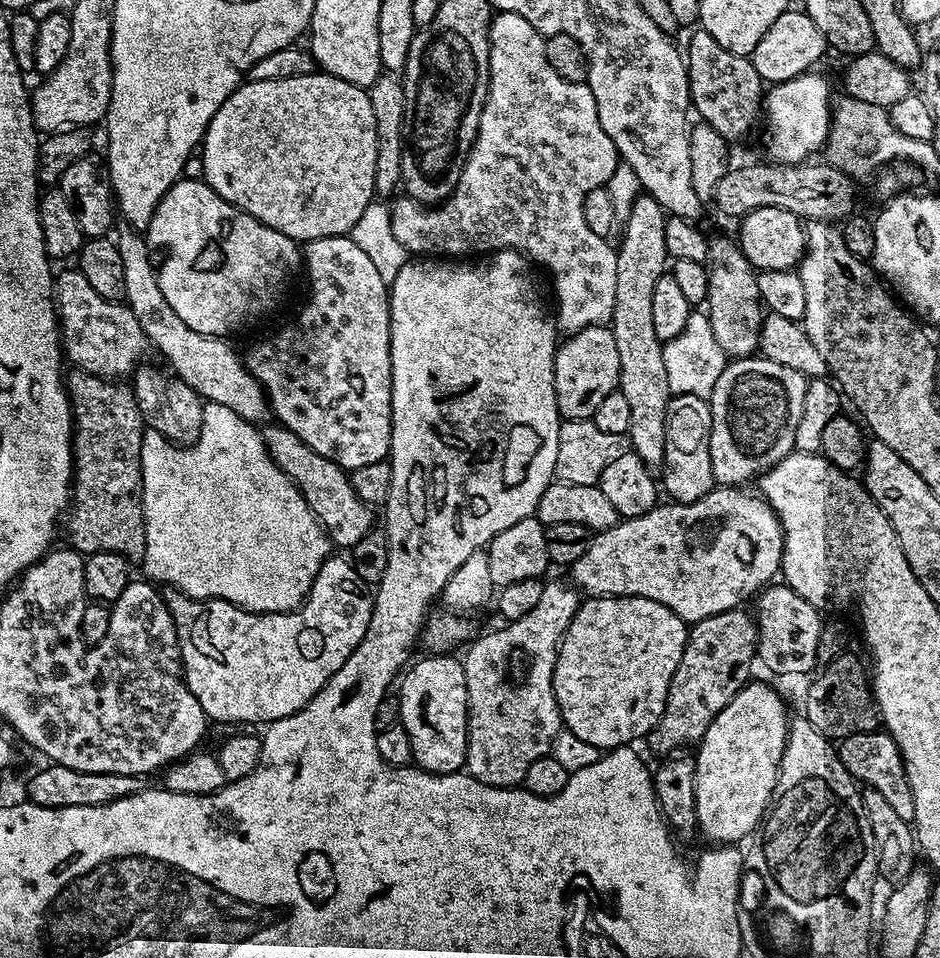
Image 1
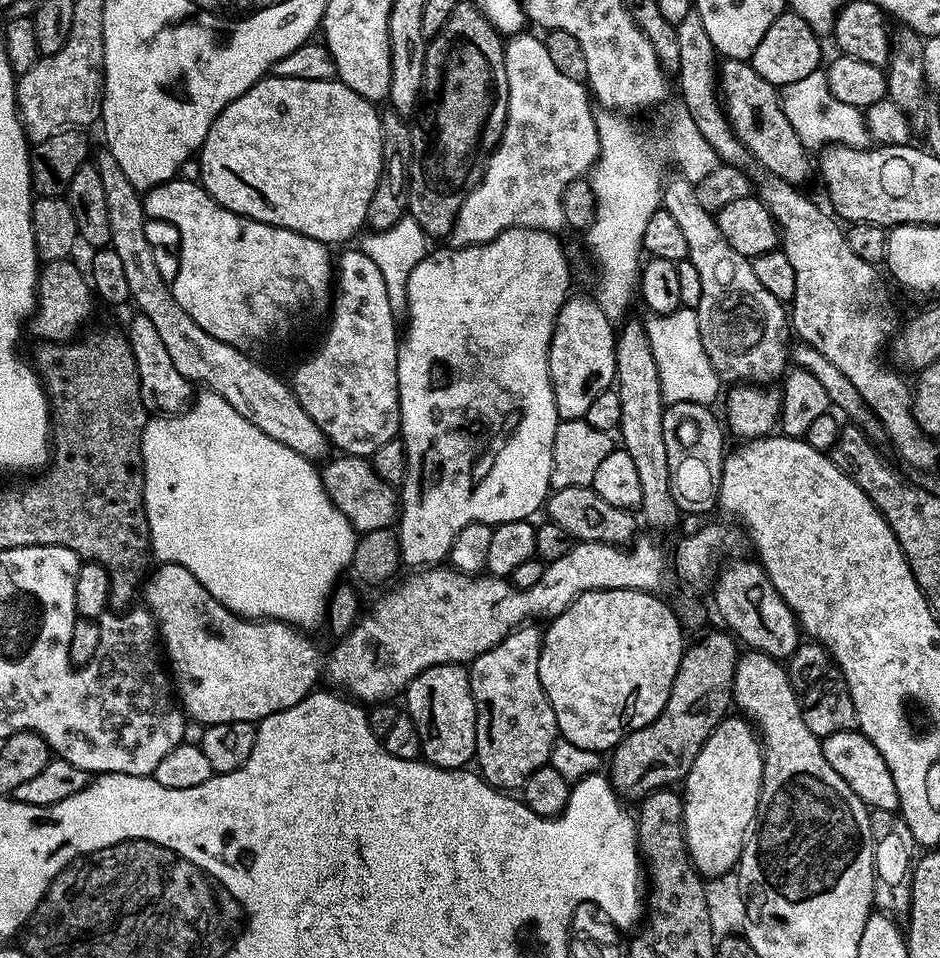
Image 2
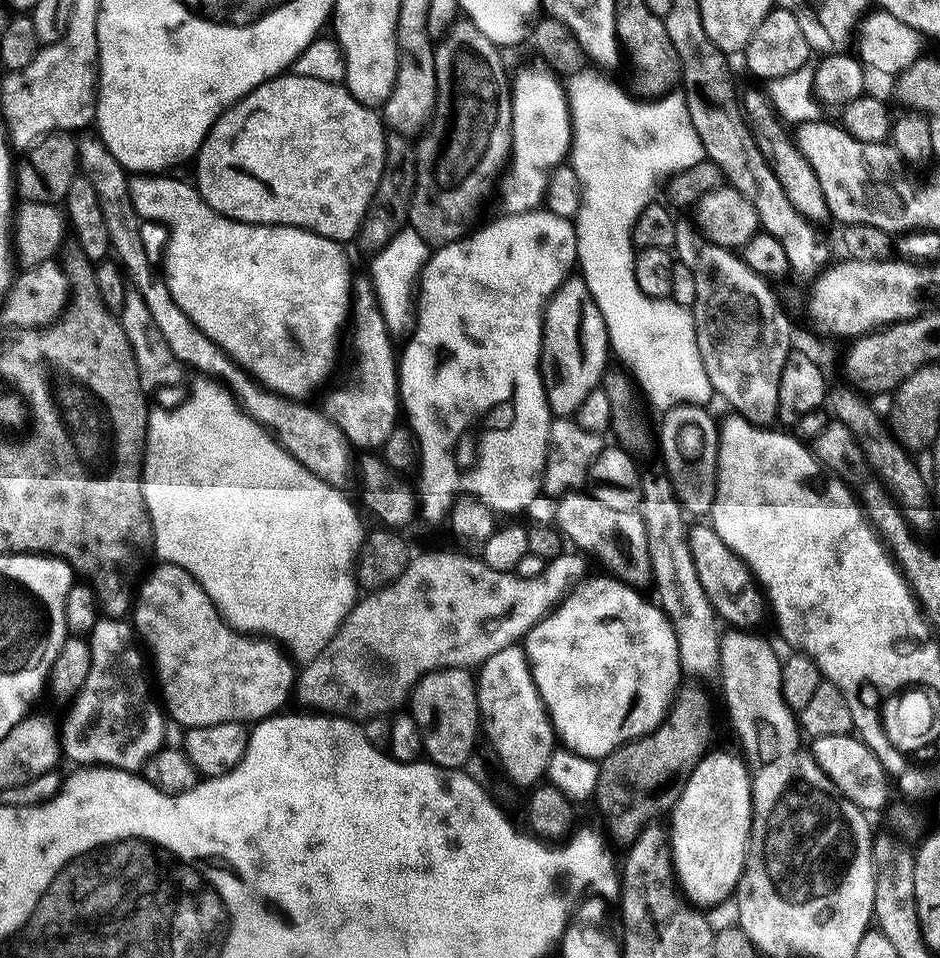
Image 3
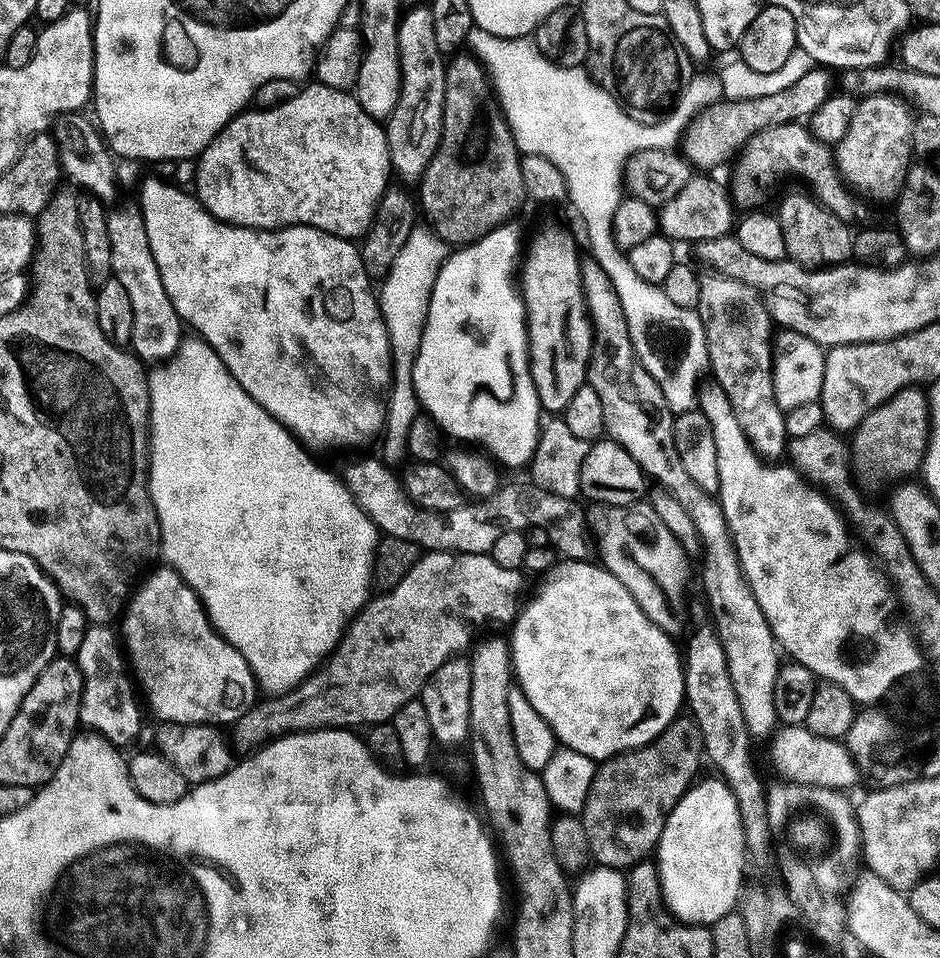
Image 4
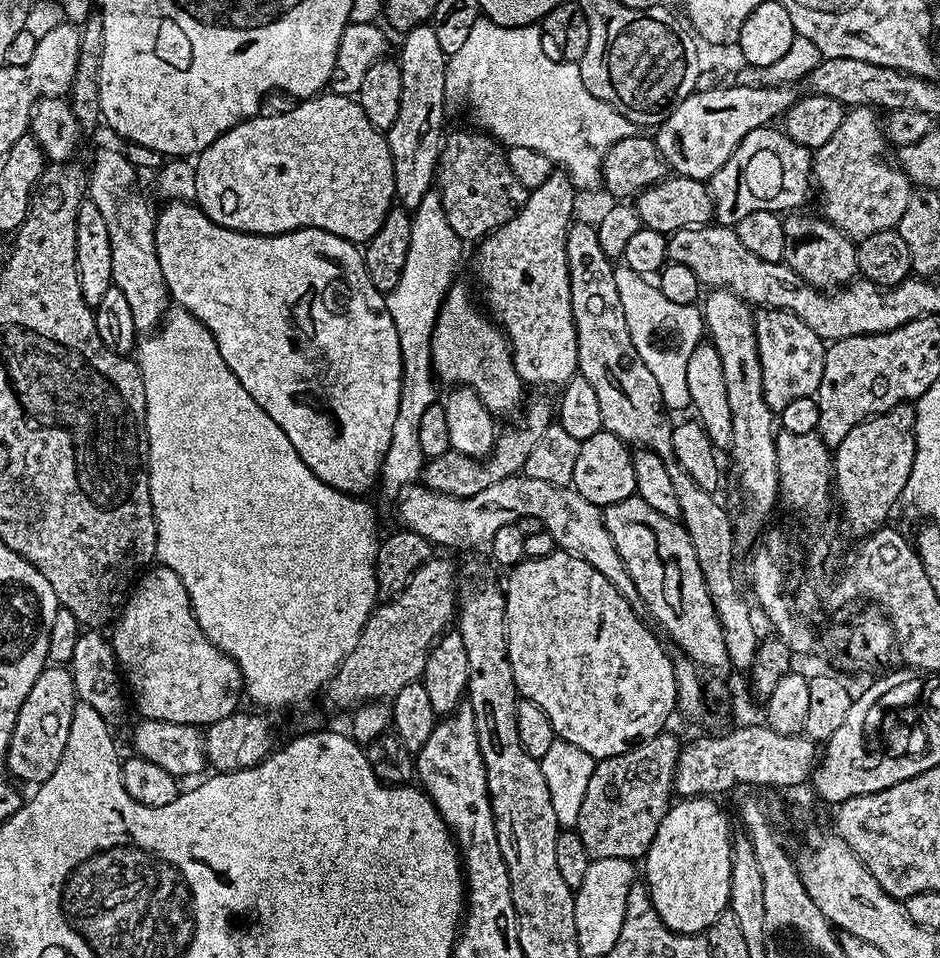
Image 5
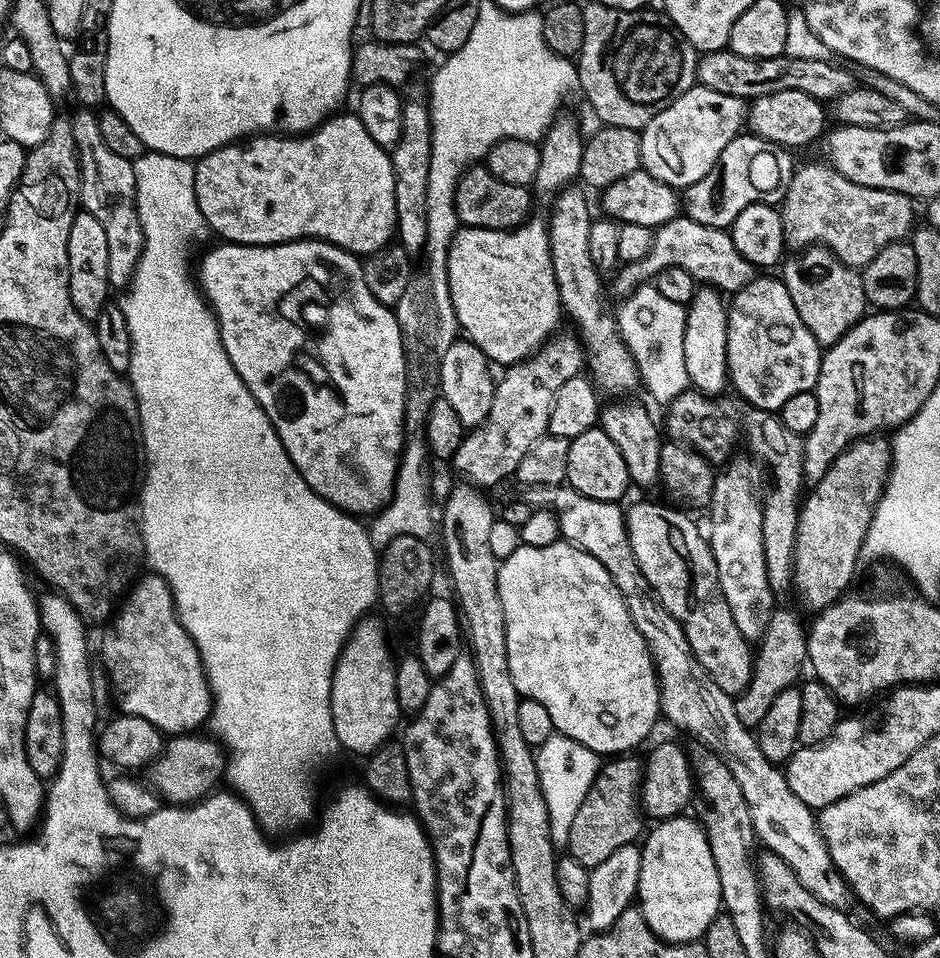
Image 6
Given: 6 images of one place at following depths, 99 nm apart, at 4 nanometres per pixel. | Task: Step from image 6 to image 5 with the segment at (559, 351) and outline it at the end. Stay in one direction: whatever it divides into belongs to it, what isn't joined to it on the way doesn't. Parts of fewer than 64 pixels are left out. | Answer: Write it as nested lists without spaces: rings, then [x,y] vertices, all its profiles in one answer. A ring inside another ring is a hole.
[[[532,400],[526,404],[523,405],[524,421],[517,428],[508,428],[505,432],[503,429],[497,435],[491,456],[480,459],[449,450],[445,456],[428,460],[422,473],[424,487],[438,494],[466,498],[478,494],[478,490],[486,490],[486,486],[494,486],[494,482],[502,482],[502,478],[517,475],[523,469],[534,442],[538,442],[538,438],[542,438],[543,432],[554,422],[553,405],[551,408],[544,400]]]

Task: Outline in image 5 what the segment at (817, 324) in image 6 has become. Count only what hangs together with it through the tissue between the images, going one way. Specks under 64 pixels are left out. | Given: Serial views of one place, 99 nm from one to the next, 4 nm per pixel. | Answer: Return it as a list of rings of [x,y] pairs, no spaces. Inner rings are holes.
[[[788,214],[783,217],[784,233],[786,234],[786,250],[784,251],[783,263],[789,264],[808,284],[821,290],[835,290],[855,279],[858,273],[858,258],[856,257],[856,244],[842,230],[838,230],[830,221],[824,219],[823,215],[796,216],[800,214]]]

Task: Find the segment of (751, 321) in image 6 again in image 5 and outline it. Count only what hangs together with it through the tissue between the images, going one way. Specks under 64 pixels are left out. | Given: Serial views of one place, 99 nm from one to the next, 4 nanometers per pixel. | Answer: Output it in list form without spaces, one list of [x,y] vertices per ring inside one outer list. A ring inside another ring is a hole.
[[[778,308],[755,313],[756,350],[760,359],[764,398],[773,413],[780,413],[790,402],[798,398],[815,396],[822,382],[822,366],[826,351],[825,341],[820,339],[806,322]]]

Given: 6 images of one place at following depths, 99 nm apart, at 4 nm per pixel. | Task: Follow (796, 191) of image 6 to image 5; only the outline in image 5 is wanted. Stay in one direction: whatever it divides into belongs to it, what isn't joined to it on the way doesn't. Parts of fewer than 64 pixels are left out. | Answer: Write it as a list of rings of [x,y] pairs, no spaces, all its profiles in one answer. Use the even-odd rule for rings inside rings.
[[[848,108],[838,131],[821,148],[812,152],[812,179],[815,187],[821,188],[820,204],[824,207],[822,215],[835,228],[845,232],[853,242],[870,238],[870,234],[878,234],[882,230],[896,228],[903,212],[906,211],[906,202],[910,202],[910,194],[914,187],[900,167],[884,161],[886,137],[881,117],[876,116],[879,115],[875,108]]]

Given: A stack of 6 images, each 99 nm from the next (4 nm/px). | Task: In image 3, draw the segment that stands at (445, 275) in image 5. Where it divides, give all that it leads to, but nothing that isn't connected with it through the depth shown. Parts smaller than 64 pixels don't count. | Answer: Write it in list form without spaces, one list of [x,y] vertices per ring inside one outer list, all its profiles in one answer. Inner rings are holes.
[[[411,226],[400,229],[394,238],[379,252],[371,257],[372,289],[376,291],[376,303],[380,306],[380,313],[389,333],[393,337],[407,337],[414,328],[414,289],[420,279],[424,265],[428,263],[430,246],[421,238]]]

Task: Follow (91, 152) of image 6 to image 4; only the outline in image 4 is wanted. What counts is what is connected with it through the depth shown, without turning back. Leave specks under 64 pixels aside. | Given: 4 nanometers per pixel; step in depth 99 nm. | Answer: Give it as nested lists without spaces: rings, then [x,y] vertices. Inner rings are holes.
[[[128,212],[122,216],[109,215],[108,233],[112,251],[110,272],[115,280],[122,282],[126,294],[130,294],[130,310],[134,312],[131,351],[144,362],[170,360],[182,343],[182,335],[180,336],[182,321],[162,286],[162,278],[158,274],[158,266],[154,262],[154,254],[146,238],[144,219],[139,214],[132,213],[131,216]]]

